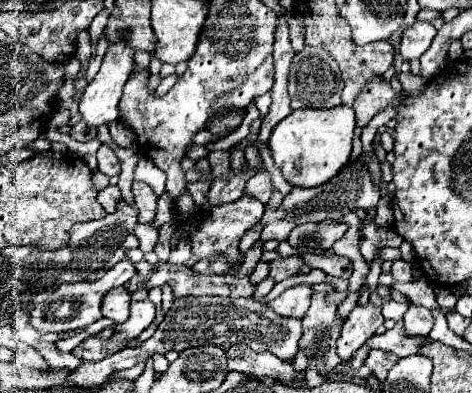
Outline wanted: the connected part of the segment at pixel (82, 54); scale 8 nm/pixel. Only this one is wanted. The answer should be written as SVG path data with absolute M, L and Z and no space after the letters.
M78 31L78 51L76 51L76 57L80 59L82 69L88 67L90 59L92 59L92 47L90 47L90 35L88 31Z

